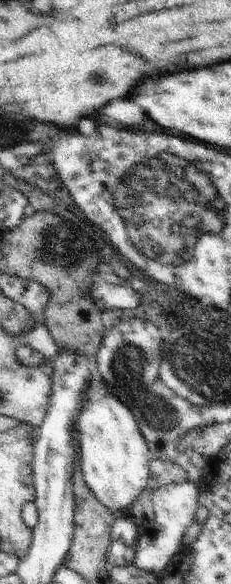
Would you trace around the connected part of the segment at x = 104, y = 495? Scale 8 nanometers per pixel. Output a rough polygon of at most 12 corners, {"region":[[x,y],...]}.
{"region":[[95,374],[76,417],[84,481],[110,510],[146,488],[151,457]]}

